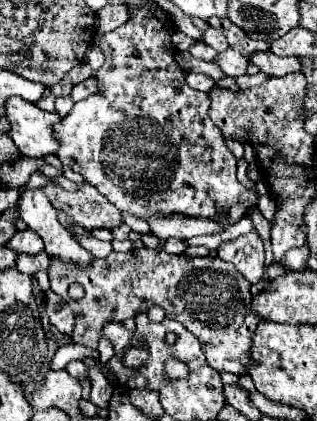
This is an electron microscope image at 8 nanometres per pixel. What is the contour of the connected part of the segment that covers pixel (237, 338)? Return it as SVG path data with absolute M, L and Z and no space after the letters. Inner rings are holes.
M163 245L149 249L149 247L141 247L141 249L133 249L129 253L111 253L105 259L93 259L91 265L87 269L79 269L77 265L69 265L57 257L49 257L51 267L47 271L49 275L49 283L51 283L51 291L57 293L61 299L65 299L69 303L69 307L77 315L81 313L83 307L97 307L99 313L95 313L95 337L99 343L99 337L103 335L103 327L105 323L123 323L129 317L135 317L139 311L147 313L153 305L159 305L165 309L167 319L175 319L179 321L187 331L191 331L193 335L197 335L203 353L207 357L207 363L215 369L215 371L227 371L227 373L245 373L247 371L247 357L249 357L249 345L251 345L251 337L255 333L255 327L259 321L255 321L255 317L251 317L251 283L247 283L247 279L235 269L235 265L219 259L219 257L187 257L187 255L169 255ZM71 283L81 283L85 289L85 297L75 301L69 297L67 289Z

